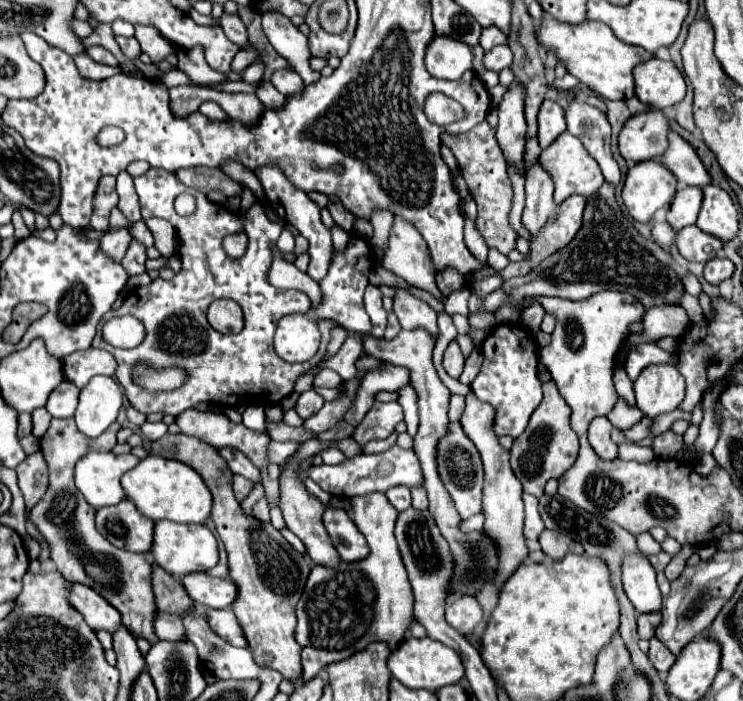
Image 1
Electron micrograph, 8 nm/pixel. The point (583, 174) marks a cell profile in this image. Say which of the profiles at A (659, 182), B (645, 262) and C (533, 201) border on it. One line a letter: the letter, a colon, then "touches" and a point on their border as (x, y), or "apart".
A: apart
B: touches (596, 191)
C: touches (550, 179)

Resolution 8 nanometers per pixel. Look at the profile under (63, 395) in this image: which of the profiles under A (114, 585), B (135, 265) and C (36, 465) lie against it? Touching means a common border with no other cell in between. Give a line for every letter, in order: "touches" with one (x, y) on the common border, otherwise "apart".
A: touches (62, 418)
B: apart
C: apart

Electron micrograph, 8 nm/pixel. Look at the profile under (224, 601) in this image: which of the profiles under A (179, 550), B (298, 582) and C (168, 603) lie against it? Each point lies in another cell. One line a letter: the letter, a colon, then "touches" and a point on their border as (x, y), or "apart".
A: touches (193, 571)
B: touches (236, 590)
C: touches (186, 592)

